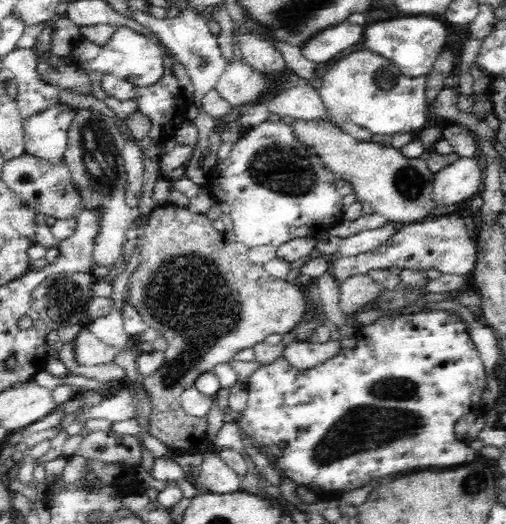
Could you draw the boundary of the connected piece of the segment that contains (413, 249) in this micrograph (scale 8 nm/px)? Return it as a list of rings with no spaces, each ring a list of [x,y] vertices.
[[[461,212],[446,214],[424,221],[399,224],[398,228],[380,246],[367,253],[350,257],[331,259],[332,272],[340,285],[354,275],[368,274],[372,269],[389,269],[397,267],[411,271],[438,269],[441,274],[471,276],[477,261],[476,241],[472,240],[466,229]]]

